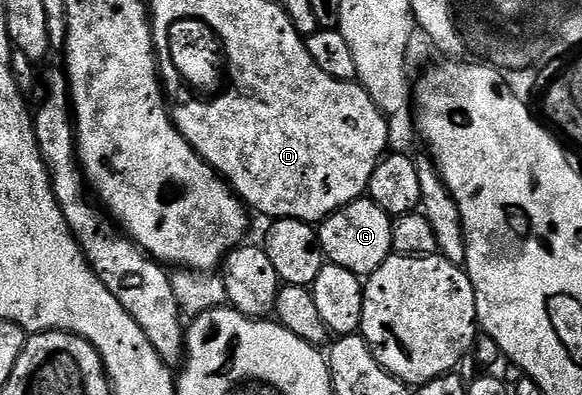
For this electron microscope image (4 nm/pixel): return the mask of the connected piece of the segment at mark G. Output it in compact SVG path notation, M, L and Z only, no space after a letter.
M370 198L350 202L345 208L327 216L319 225L320 248L331 263L350 270L361 278L372 275L382 262L393 255L391 232L393 217L387 216Z

